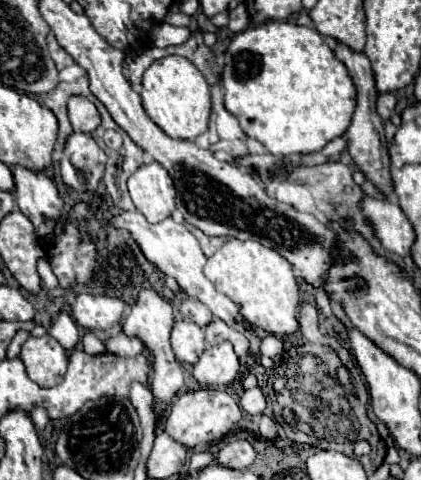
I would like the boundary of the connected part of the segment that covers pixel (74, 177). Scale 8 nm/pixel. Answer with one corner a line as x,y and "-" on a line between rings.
73,132
63,148
59,162
61,178
75,190
95,190
103,178
107,156
85,132

